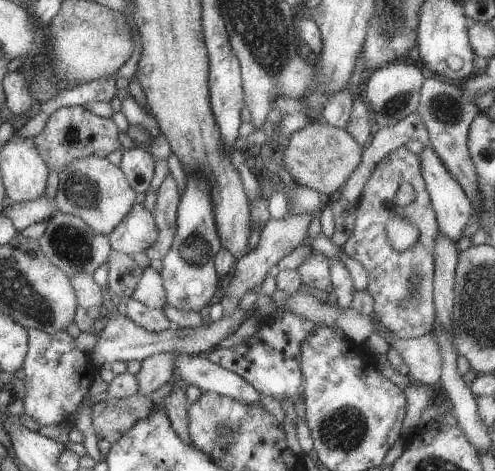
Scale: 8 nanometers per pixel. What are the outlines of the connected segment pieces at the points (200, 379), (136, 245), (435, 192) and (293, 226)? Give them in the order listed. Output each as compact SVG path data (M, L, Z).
M180 353L174 360L174 373L183 377L183 383L194 384L204 392L214 392L220 396L228 396L240 400L248 406L262 405L263 396L252 384L242 376L225 370L206 356Z
M135 205L108 239L113 250L133 257L146 252L158 240L158 226L151 211L143 205Z
M424 146L418 156L420 156L420 172L422 172L422 178L424 178L426 190L428 190L434 208L439 232L457 243L464 237L463 229L473 221L472 204L468 200L464 188L458 184L458 180L454 176L450 176L450 172L446 170L446 166L442 164L442 160L438 158L438 154L434 152L432 146Z
M306 212L302 214L291 214L286 220L271 219L263 228L260 234L260 242L255 250L251 250L236 264L234 276L226 288L226 296L236 296L240 301L244 294L248 294L254 290L256 286L260 286L269 275L270 268L273 268L285 256L289 255L297 247L304 245L309 240L308 229L313 217Z

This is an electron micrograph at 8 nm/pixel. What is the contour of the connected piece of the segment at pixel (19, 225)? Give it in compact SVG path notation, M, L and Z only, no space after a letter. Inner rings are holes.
M44 195L34 202L12 202L10 206L3 209L2 213L8 216L17 232L21 233L33 224L50 221L50 218L54 217L54 212L58 212L55 200L50 200Z

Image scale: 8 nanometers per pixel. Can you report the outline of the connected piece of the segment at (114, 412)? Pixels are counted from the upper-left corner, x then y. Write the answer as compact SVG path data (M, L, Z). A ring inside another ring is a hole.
M137 393L129 398L108 397L92 406L92 421L98 439L118 442L121 435L130 431L136 422L144 420L156 405L150 396Z

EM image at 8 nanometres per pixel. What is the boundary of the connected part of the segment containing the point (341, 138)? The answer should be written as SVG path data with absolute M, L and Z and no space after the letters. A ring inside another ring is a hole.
M328 123L310 124L290 136L288 146L284 148L282 162L284 168L297 185L317 191L324 198L333 195L352 176L352 172L362 162L364 148L350 136L345 129L330 126Z

